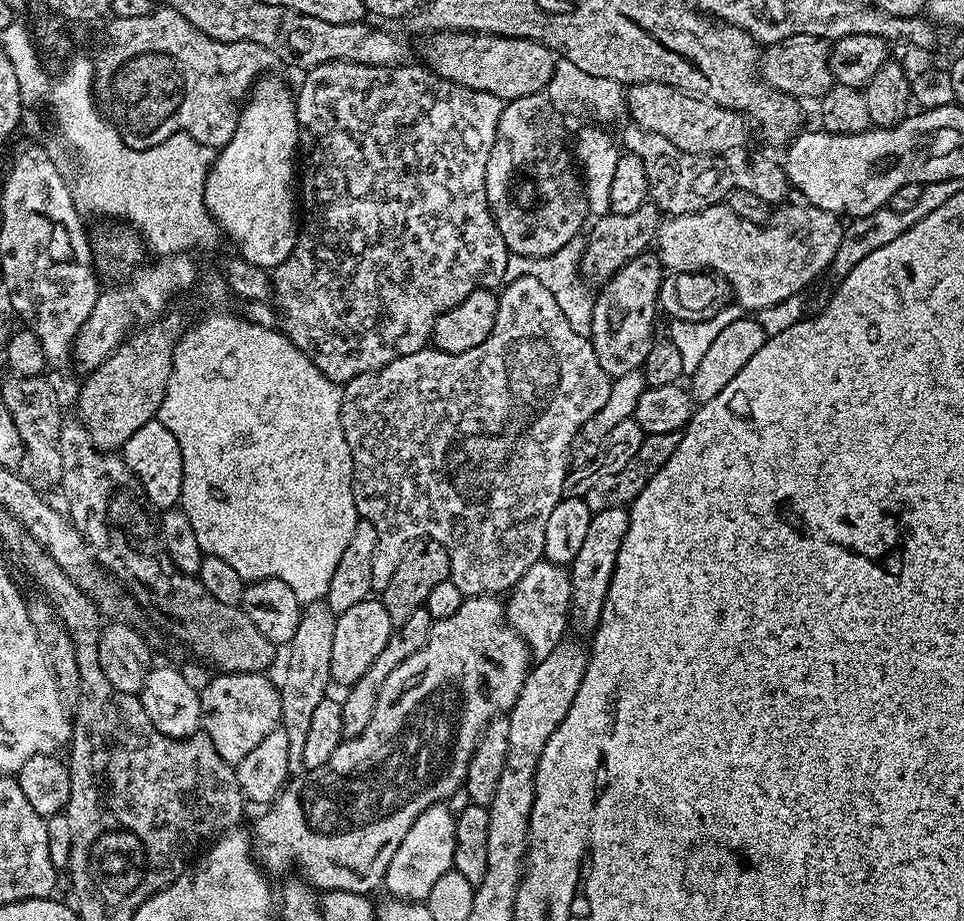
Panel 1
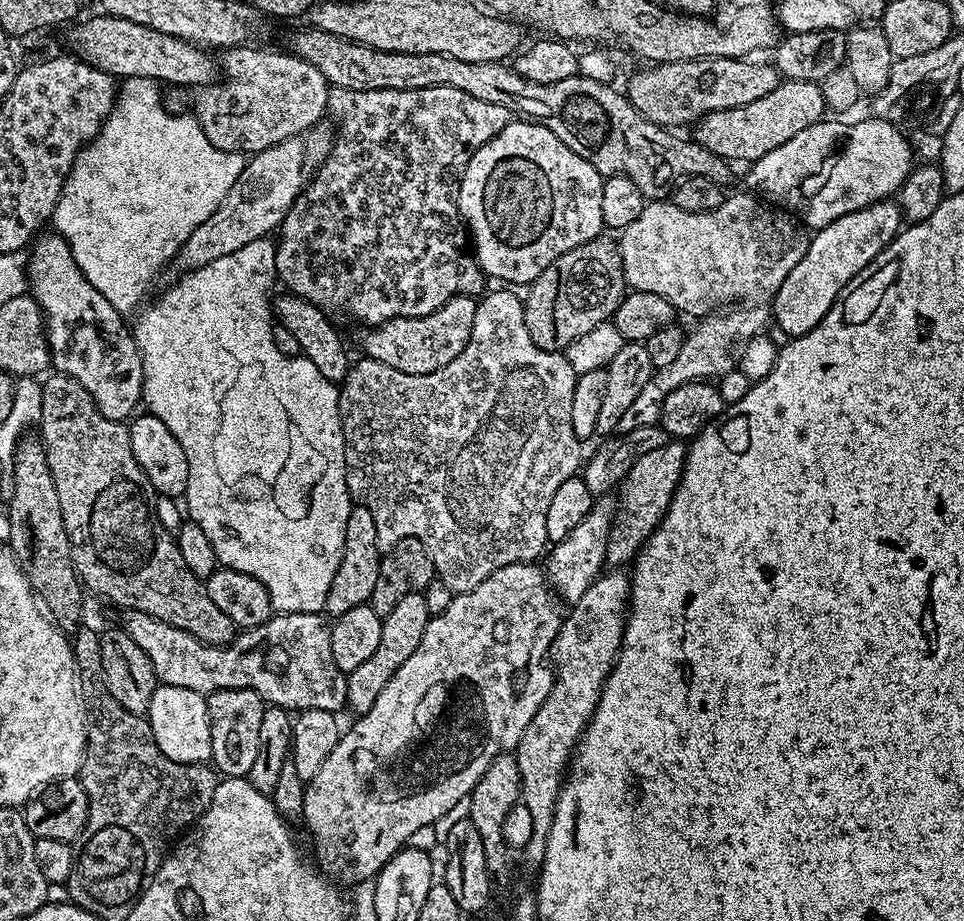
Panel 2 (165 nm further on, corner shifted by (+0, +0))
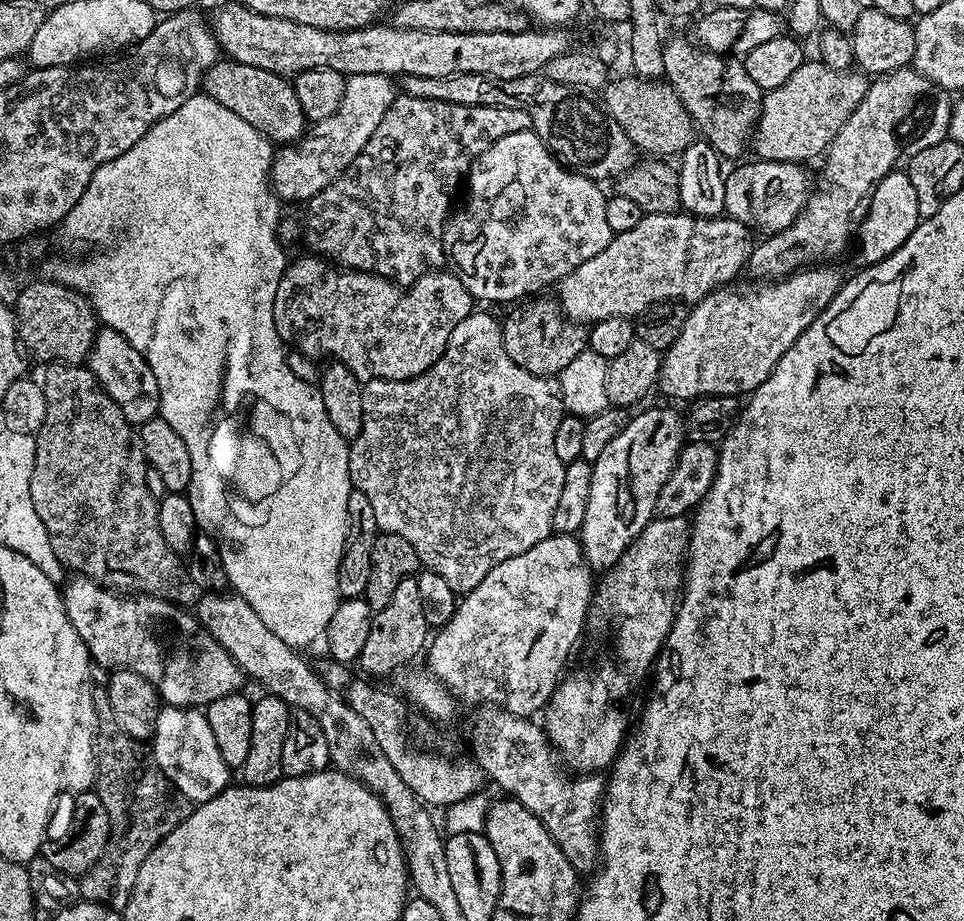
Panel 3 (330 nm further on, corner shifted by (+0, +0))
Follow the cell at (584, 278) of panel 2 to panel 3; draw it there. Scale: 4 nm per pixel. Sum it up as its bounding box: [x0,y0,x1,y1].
[504,302,588,377]

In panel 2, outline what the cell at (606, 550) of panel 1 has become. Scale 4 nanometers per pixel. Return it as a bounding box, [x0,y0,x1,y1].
[605,438,688,570]

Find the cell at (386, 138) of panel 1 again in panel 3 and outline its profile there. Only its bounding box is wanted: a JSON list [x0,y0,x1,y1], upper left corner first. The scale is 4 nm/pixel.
[304,95,534,286]

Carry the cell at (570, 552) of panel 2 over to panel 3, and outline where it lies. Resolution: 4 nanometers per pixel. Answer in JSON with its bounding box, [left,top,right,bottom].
[578,408,686,574]

